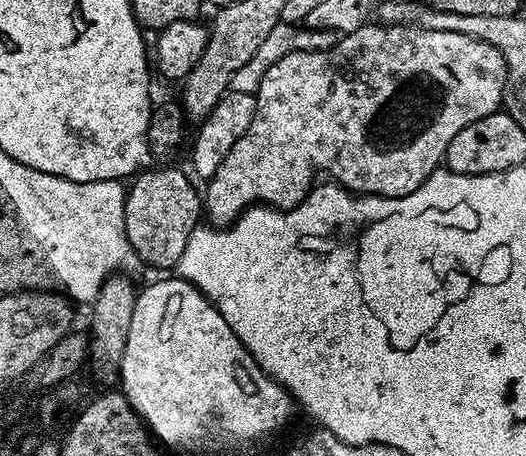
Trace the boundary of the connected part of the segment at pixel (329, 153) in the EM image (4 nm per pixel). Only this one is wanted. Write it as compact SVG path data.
M369 21L364 26L354 29L354 33L341 35L340 40L332 48L325 51L298 51L286 53L280 61L267 69L262 83L257 89L256 112L254 121L250 121L250 129L238 137L234 149L226 153L226 161L218 165L218 173L207 180L202 191L203 210L209 224L223 229L235 223L249 207L267 205L277 209L297 207L312 190L317 182L316 174L325 171L329 180L335 181L351 191L353 195L381 195L387 199L402 197L414 193L444 163L444 155L448 152L450 141L466 129L474 121L501 110L504 97L504 86L508 84L508 70L502 53L494 45L484 39L475 39L466 33L442 33L442 29L422 29L405 25L403 27L385 27L376 21Z

